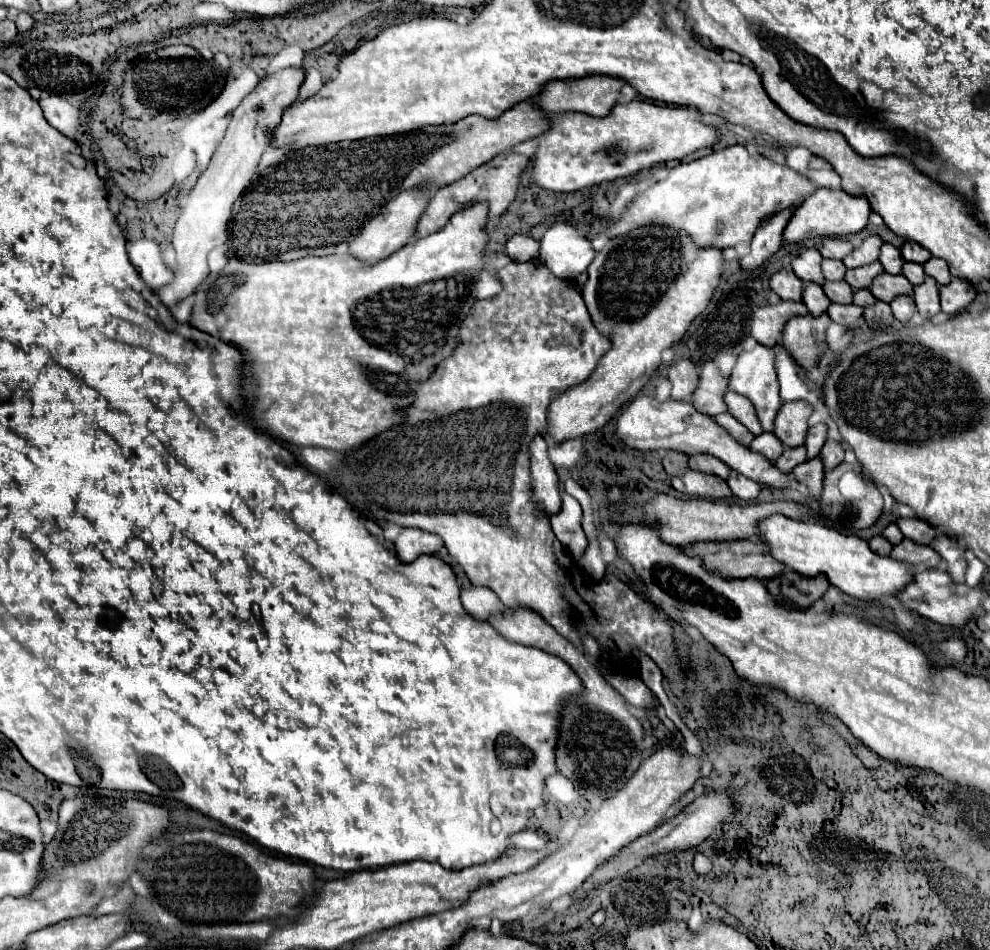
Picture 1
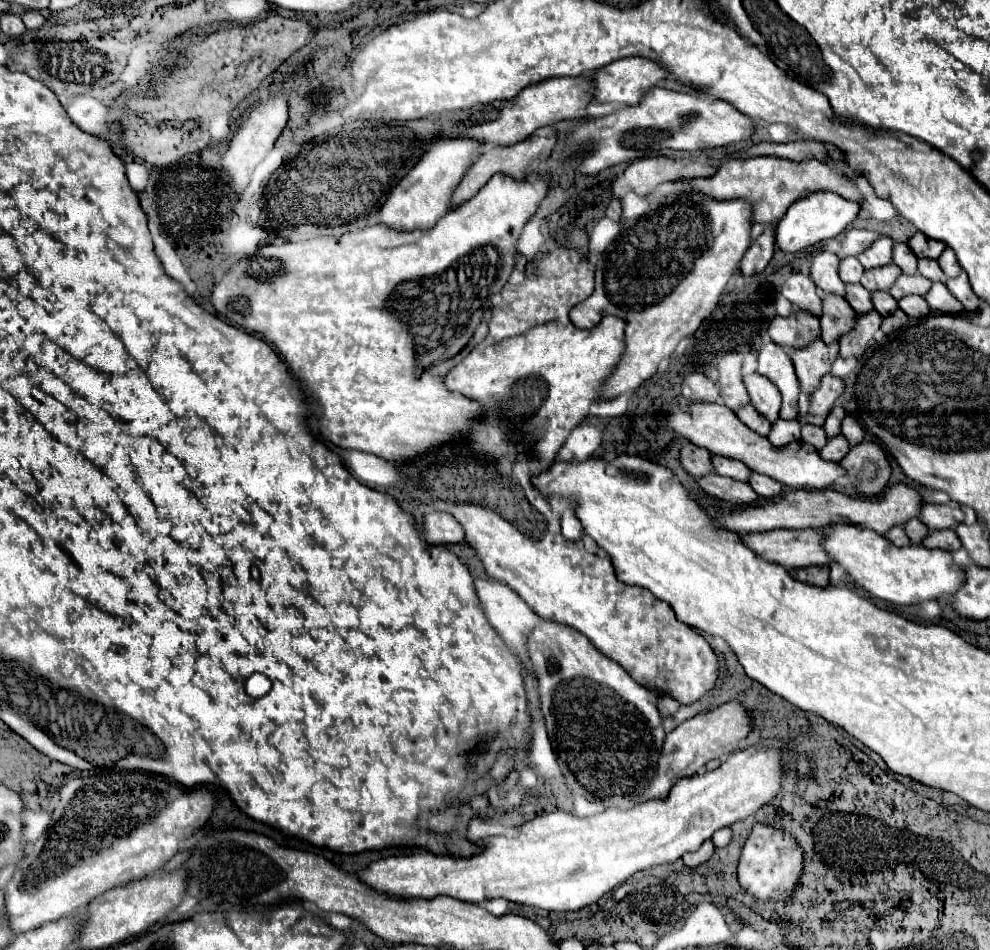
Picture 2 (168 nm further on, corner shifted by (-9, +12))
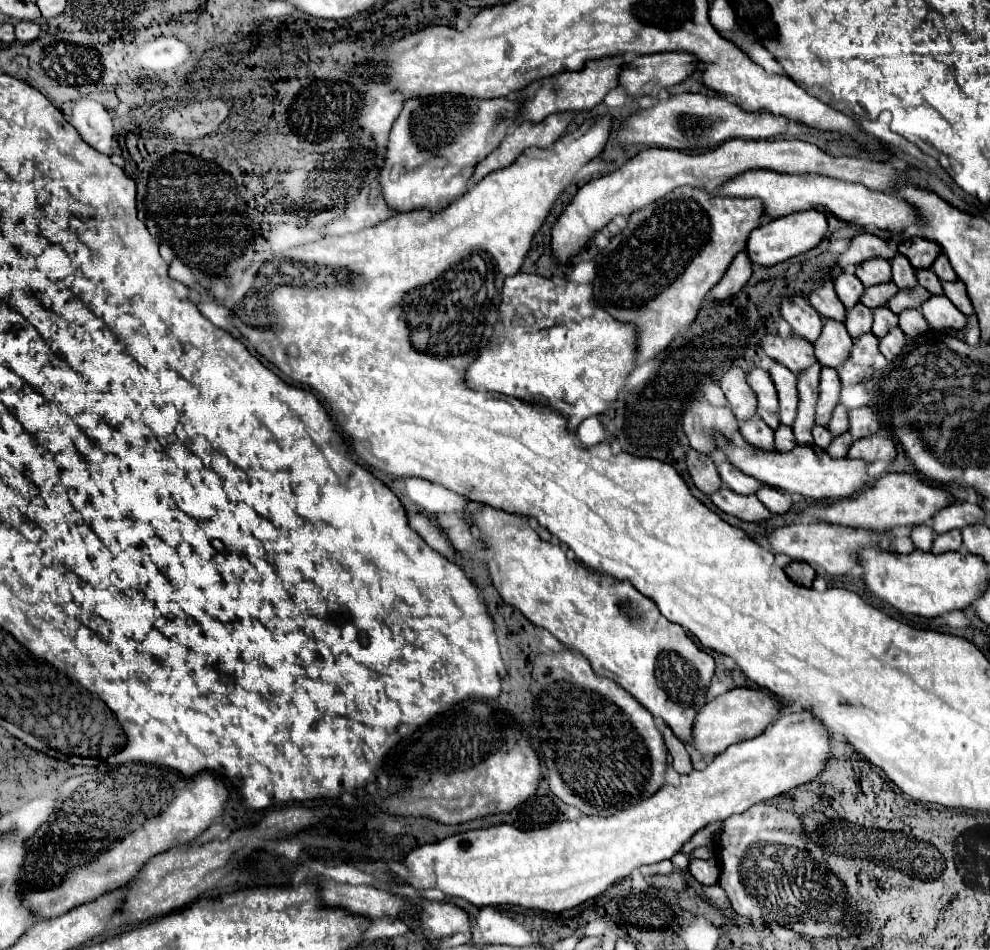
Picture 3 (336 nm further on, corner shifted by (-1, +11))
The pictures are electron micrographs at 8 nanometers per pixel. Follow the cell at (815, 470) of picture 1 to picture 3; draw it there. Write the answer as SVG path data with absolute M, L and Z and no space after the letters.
M843 433L843 435L839 435L839 437L833 437L831 445L829 445L825 451L827 451L827 455L831 455L833 459L839 459L839 457L845 457L847 449L851 447L851 443L853 443L853 437L851 437L849 433Z

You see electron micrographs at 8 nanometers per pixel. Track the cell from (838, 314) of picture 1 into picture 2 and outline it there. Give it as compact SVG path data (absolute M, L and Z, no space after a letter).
M869 312L867 316L859 316L855 330L851 330L847 336L841 338L839 354L843 358L863 356L865 350L873 344L873 336L881 328L881 322L883 322L883 318L879 316L879 312Z

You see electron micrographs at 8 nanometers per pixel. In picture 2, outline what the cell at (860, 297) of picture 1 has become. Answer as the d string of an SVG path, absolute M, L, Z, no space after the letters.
M873 292L873 304L881 316L891 316L897 308L897 300L889 292Z

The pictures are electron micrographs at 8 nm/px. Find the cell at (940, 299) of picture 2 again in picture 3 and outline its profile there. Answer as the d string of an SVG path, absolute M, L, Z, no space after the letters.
M931 295L919 309L935 331L957 331L967 323L967 317L945 295Z

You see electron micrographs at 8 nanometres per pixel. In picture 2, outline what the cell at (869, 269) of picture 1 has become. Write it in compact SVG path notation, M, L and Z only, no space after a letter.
M889 264L887 268L873 268L873 270L865 270L861 284L869 290L869 292L877 292L877 290L889 290L891 284L895 284L895 280L899 278L899 268L895 268L895 264Z

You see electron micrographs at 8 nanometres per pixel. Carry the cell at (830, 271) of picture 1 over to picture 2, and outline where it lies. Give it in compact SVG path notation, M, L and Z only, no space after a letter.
M849 256L849 258L843 258L841 260L841 268L839 268L839 276L845 284L859 284L861 276L863 276L865 268L859 264L857 258Z

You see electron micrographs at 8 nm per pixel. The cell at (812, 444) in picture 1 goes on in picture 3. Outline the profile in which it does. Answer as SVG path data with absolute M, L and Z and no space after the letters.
M837 405L835 411L833 411L833 417L831 417L829 425L827 425L827 429L829 429L831 435L841 435L841 433L847 431L847 427L849 427L847 425L847 411L845 411L843 405Z

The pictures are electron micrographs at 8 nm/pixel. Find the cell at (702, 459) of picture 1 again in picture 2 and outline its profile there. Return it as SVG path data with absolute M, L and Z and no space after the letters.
M713 456L713 466L715 466L715 472L719 476L729 476L729 478L739 480L739 482L747 482L751 476L751 470L743 462L731 460L725 456Z

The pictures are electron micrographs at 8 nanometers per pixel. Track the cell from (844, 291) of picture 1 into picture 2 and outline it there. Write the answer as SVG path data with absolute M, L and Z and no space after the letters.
M847 284L847 296L845 300L851 304L851 308L861 316L873 312L873 302L871 302L871 292L867 292L861 284Z

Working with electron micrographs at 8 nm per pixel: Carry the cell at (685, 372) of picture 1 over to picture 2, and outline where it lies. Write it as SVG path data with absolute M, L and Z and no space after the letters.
M691 374L683 380L683 398L687 402L719 402L721 404L721 392L715 382L711 382L705 374Z

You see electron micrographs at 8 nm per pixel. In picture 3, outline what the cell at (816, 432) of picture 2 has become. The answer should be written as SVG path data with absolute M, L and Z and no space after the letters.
M815 425L811 433L813 433L813 443L817 447L821 447L821 449L825 449L831 443L831 439L833 439L833 435L825 427L821 427L821 425Z

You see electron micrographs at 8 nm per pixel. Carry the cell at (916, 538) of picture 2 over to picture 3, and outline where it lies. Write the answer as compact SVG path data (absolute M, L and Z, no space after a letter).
M917 525L917 527L913 527L913 531L911 531L909 537L911 537L915 549L929 551L931 543L933 543L933 529L927 527L927 525Z

